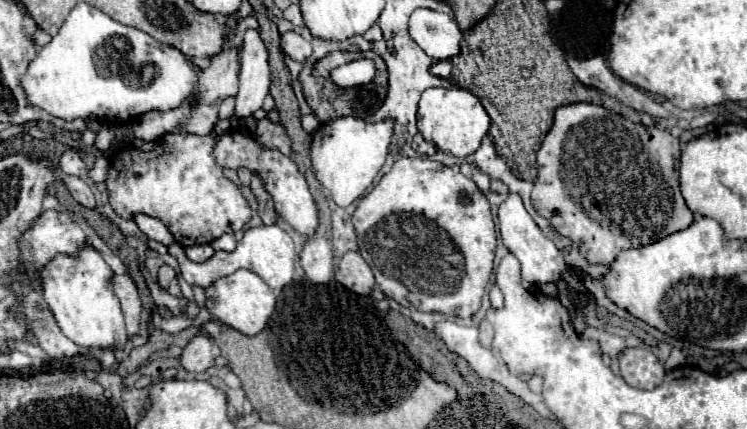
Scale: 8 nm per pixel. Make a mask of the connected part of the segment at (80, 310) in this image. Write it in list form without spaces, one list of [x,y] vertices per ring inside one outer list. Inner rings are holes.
[[[83,247],[77,257],[57,255],[41,273],[43,299],[49,305],[59,329],[77,345],[91,349],[123,349],[127,343],[125,321],[119,301],[111,291],[111,267],[91,247]]]

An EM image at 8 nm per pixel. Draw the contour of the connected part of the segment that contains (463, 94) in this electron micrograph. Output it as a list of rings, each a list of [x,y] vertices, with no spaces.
[[[449,87],[449,89],[429,89],[423,91],[417,113],[417,129],[425,141],[433,143],[439,151],[453,157],[467,157],[477,151],[481,139],[487,135],[491,119],[483,109],[481,101],[467,89]]]

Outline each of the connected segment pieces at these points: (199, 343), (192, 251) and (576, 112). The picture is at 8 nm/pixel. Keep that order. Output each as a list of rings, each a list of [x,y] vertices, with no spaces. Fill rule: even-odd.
[[[197,335],[193,337],[181,353],[181,367],[185,371],[205,371],[213,365],[215,361],[215,351],[213,351],[213,341],[207,335]]]
[[[193,245],[193,247],[187,247],[185,253],[195,263],[203,263],[203,261],[207,261],[207,259],[211,259],[215,255],[211,245]]]
[[[573,103],[555,111],[555,123],[537,151],[539,175],[531,193],[535,211],[569,237],[591,263],[611,265],[619,251],[655,243],[693,223],[693,213],[679,193],[679,139],[657,127],[635,125],[625,117],[589,103]]]

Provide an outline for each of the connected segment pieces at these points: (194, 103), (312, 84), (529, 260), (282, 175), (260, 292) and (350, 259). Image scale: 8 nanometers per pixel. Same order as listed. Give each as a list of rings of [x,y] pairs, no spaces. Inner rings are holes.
[[[229,41],[227,45],[209,59],[209,67],[199,69],[197,71],[197,87],[193,89],[193,95],[189,95],[189,99],[185,99],[185,103],[181,103],[181,107],[173,109],[173,111],[149,111],[145,115],[141,115],[135,123],[133,123],[133,133],[137,139],[143,141],[155,141],[157,137],[165,135],[165,133],[197,133],[197,135],[209,135],[217,123],[217,115],[219,115],[219,105],[227,99],[227,97],[235,97],[237,89],[239,89],[239,51],[237,47],[233,47]]]
[[[333,51],[329,55],[325,55],[323,59],[315,61],[313,67],[309,69],[309,65],[303,67],[303,71],[299,73],[299,81],[303,85],[303,95],[307,99],[307,105],[311,107],[313,115],[319,119],[319,121],[329,121],[329,119],[335,119],[335,117],[341,117],[341,115],[353,115],[353,117],[361,117],[361,119],[367,119],[371,117],[381,105],[383,105],[383,99],[385,99],[385,93],[387,93],[387,65],[385,61],[373,53],[373,51],[365,51],[365,53],[349,53],[349,51]],[[361,57],[367,57],[367,59],[373,59],[375,65],[377,65],[377,75],[375,79],[365,85],[365,87],[355,87],[355,89],[347,89],[347,91],[341,91],[337,87],[333,87],[333,83],[329,81],[329,71],[339,67],[339,65],[345,65],[349,61],[355,61],[355,59],[361,59]]]
[[[509,193],[507,199],[499,205],[499,229],[501,229],[501,239],[503,239],[503,245],[519,259],[521,263],[521,275],[529,281],[529,283],[557,283],[559,287],[559,301],[563,305],[567,303],[583,303],[587,301],[587,297],[573,297],[567,293],[565,289],[565,283],[561,279],[561,275],[567,271],[567,263],[563,261],[563,255],[561,251],[555,247],[555,243],[543,235],[543,231],[537,227],[537,223],[533,221],[533,217],[527,213],[521,197],[517,193]]]
[[[233,131],[233,133],[219,137],[219,143],[215,147],[215,159],[221,167],[231,167],[231,169],[249,167],[251,171],[259,173],[265,181],[265,189],[273,195],[275,209],[277,209],[279,217],[285,219],[295,231],[299,231],[303,235],[311,237],[315,233],[315,229],[317,229],[317,205],[309,193],[305,177],[299,173],[299,169],[291,157],[281,155],[281,151],[277,151],[277,149],[261,149],[253,141],[251,135],[243,135],[241,131]]]
[[[239,269],[233,275],[221,277],[217,279],[217,283],[211,283],[209,287],[205,287],[205,307],[207,311],[221,323],[237,329],[243,335],[257,335],[265,323],[269,321],[273,309],[275,309],[275,293],[273,289],[253,271],[247,269]]]
[[[347,251],[335,271],[335,279],[345,285],[349,291],[355,291],[359,295],[369,295],[369,291],[375,285],[375,277],[371,273],[371,267],[365,263],[365,259],[357,251]]]

